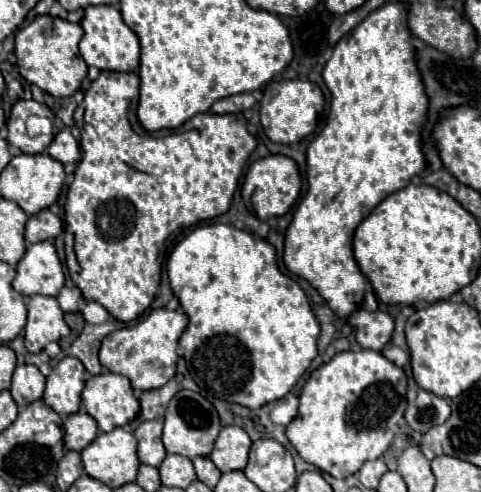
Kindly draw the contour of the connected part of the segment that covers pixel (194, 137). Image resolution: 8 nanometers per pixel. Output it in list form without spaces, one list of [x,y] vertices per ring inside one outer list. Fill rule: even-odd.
[[[101,71],[101,75],[91,81],[83,99],[85,125],[81,131],[81,159],[65,201],[69,277],[81,289],[83,299],[97,301],[113,319],[123,323],[135,321],[151,305],[161,281],[159,249],[165,239],[179,227],[191,227],[199,221],[223,215],[229,209],[243,165],[257,145],[241,113],[199,113],[167,137],[141,137],[133,133],[127,119],[129,101],[137,95],[137,73]],[[127,161],[145,161],[145,171],[129,167]]]

